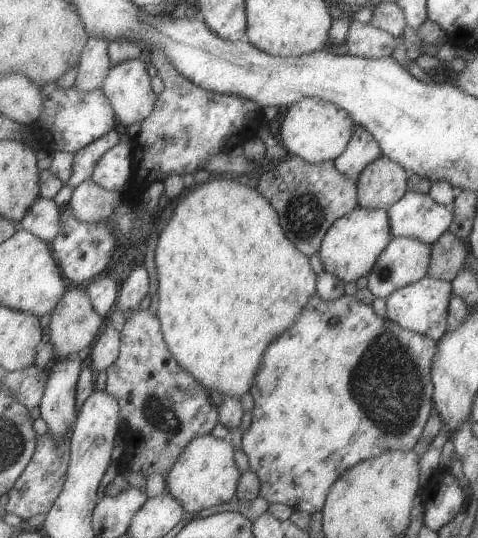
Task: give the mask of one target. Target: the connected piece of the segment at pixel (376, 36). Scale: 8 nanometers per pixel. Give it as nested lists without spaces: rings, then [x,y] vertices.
[[[349,22],[344,39],[344,54],[367,59],[390,57],[395,38],[388,32],[373,27],[369,22]]]

